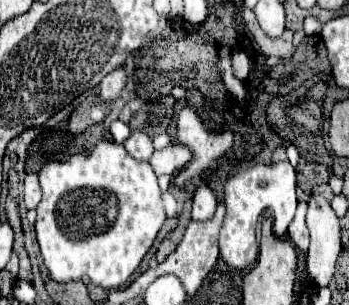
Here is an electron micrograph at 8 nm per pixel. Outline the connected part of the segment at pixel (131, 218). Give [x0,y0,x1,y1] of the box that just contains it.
[36,141,166,289]

